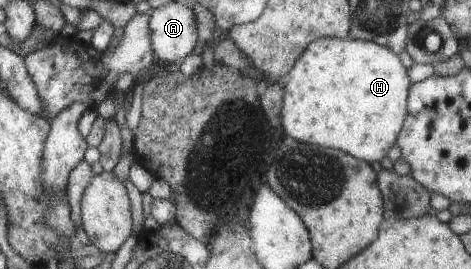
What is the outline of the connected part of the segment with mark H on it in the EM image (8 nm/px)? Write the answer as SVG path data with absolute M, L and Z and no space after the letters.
M348 37L313 41L289 72L282 131L300 142L351 154L367 163L391 155L389 148L407 117L409 78L393 51Z

